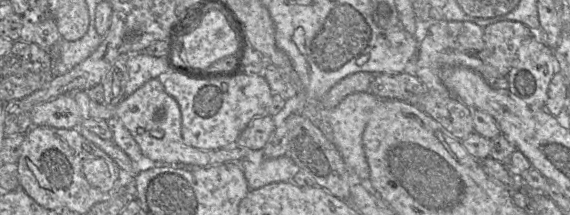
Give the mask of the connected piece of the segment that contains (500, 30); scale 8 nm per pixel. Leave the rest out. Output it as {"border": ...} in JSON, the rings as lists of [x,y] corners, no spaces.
{"border":[[[498,21],[483,28],[484,49],[480,59],[507,76],[520,46],[533,32],[518,21]]]}

